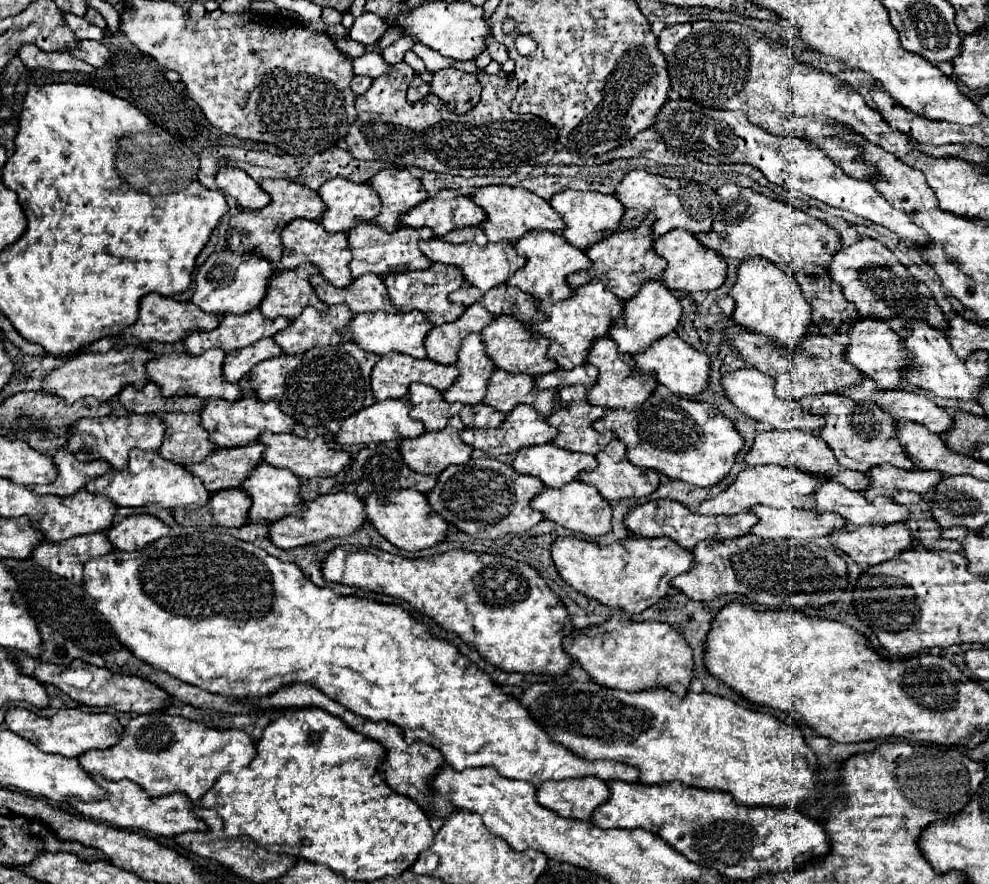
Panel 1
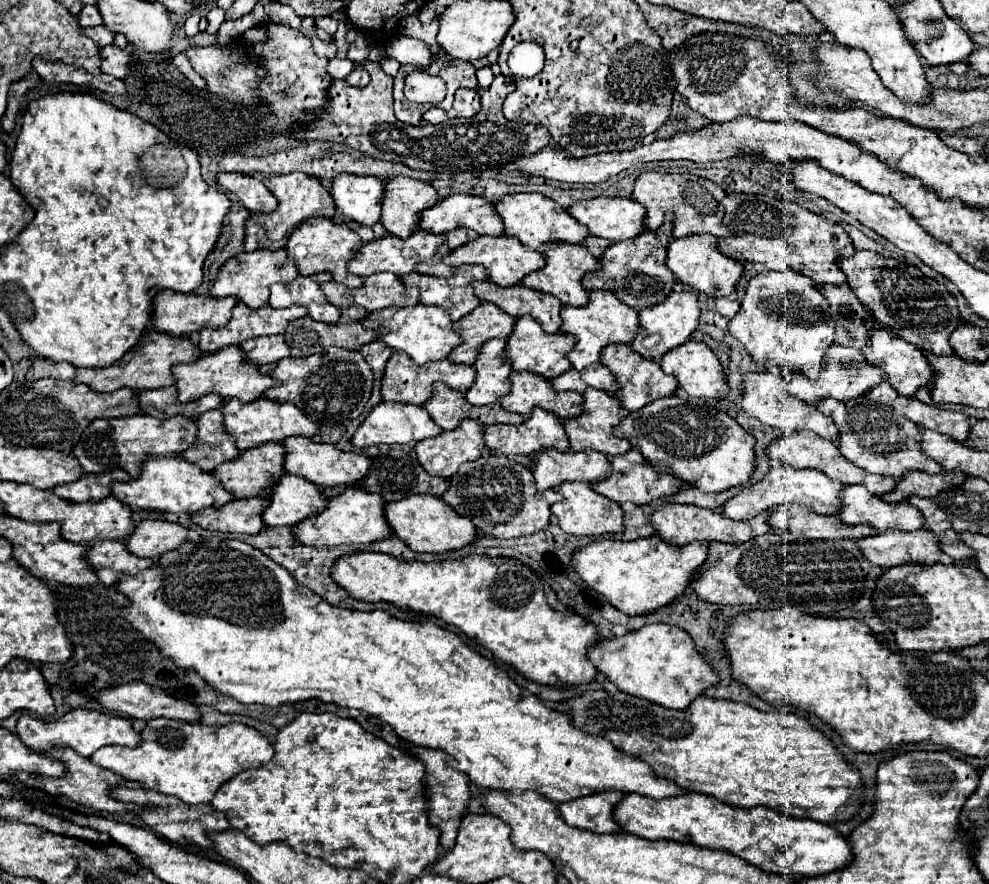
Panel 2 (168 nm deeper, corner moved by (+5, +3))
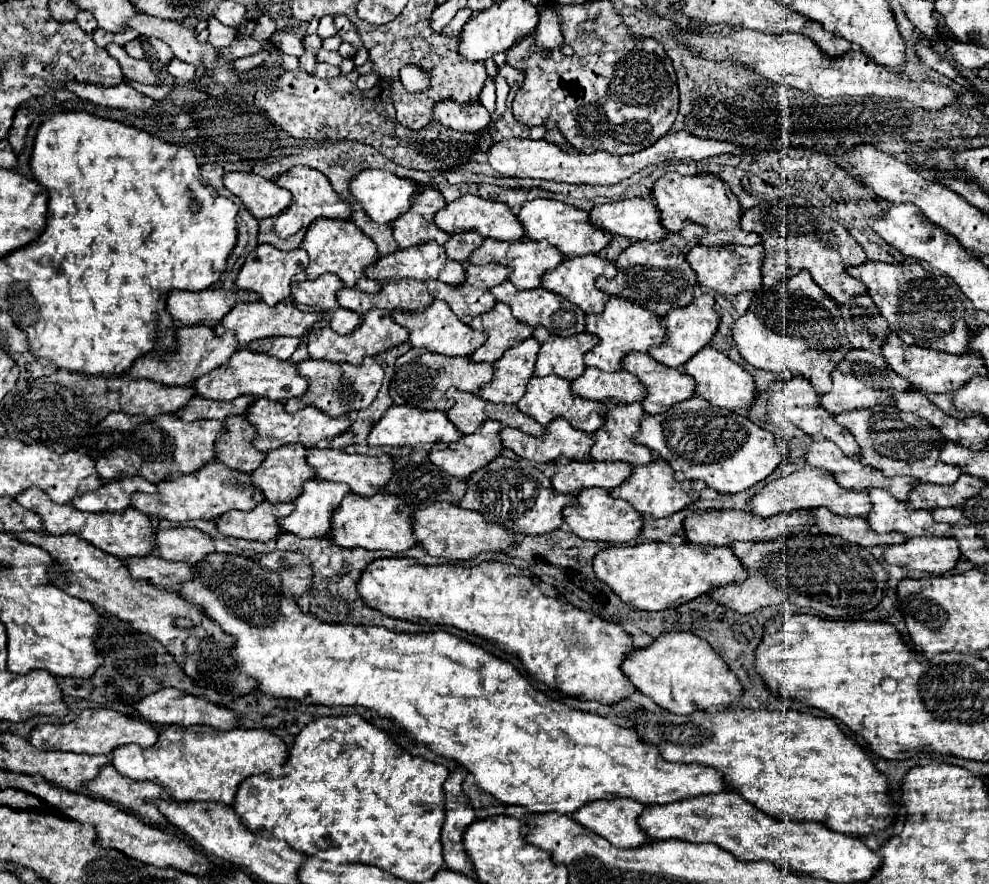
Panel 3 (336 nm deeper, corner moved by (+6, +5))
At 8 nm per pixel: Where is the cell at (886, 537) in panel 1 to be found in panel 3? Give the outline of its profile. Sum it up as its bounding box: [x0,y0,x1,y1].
[884,538,960,576]

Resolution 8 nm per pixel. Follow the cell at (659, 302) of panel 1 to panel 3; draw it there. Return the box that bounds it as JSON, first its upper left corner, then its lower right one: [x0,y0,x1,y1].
[650,294,720,368]

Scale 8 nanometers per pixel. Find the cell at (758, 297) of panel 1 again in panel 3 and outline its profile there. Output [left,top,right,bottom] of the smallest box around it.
[732,270,852,394]

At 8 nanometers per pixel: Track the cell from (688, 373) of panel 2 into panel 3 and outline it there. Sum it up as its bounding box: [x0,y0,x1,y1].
[684,346,756,410]

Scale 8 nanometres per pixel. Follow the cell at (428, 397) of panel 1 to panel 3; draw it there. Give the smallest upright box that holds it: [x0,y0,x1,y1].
[446,388,544,436]

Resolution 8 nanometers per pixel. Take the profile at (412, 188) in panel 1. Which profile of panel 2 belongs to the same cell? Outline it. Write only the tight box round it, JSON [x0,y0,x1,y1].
[381,176,437,238]

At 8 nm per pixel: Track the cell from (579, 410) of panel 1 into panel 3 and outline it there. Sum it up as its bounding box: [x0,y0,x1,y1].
[592,402,654,466]

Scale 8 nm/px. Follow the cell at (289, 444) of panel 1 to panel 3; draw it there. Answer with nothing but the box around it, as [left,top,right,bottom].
[308,448,394,496]

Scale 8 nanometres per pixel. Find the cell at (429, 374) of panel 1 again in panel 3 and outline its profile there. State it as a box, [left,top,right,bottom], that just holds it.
[390,348,492,410]

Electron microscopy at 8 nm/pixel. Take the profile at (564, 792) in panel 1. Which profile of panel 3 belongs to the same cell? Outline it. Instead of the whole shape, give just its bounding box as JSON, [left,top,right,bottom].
[574,798,654,848]

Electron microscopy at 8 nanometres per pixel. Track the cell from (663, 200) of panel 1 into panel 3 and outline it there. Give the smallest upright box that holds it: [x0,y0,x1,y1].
[654,172,762,248]

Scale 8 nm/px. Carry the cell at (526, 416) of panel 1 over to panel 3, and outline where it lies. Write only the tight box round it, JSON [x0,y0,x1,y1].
[500,418,594,462]

